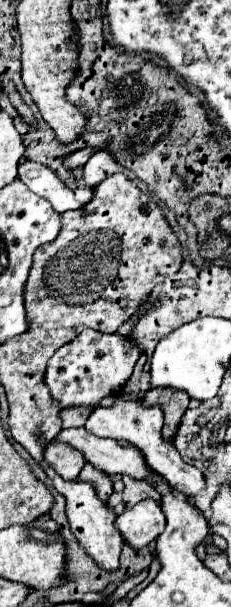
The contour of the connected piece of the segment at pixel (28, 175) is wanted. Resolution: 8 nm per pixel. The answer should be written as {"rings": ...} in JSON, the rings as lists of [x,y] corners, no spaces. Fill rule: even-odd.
{"rings":[[[21,162],[19,164],[19,180],[37,196],[45,198],[55,212],[75,210],[81,208],[81,204],[73,198],[73,190],[67,188],[53,170],[49,170],[43,164],[37,162]]]}

